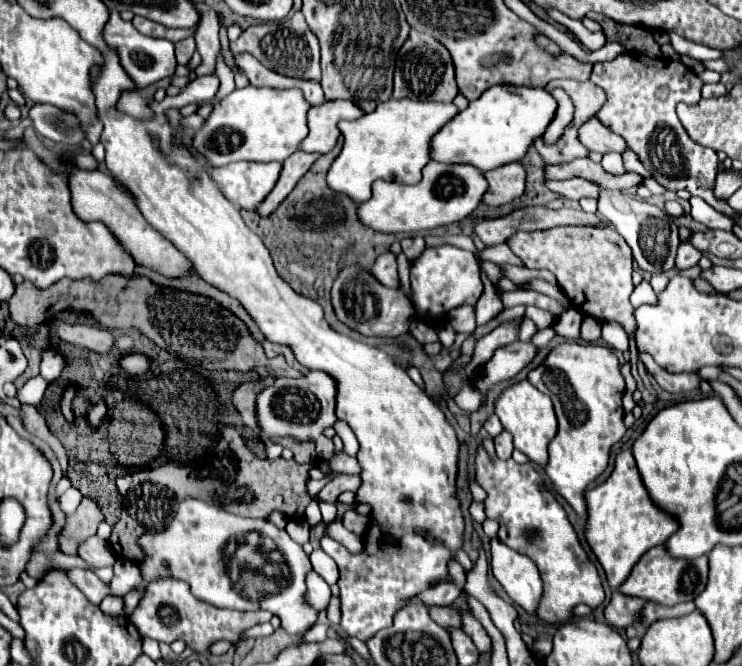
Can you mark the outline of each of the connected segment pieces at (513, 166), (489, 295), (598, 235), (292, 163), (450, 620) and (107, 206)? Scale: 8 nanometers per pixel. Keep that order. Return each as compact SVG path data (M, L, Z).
M511 162L485 172L485 178L489 178L489 190L483 198L483 204L501 206L519 198L525 192L527 172L521 162Z
M481 268L481 279L484 285L483 296L479 298L477 306L475 306L475 312L477 312L477 326L483 326L487 324L495 314L499 314L503 310L503 304L499 300L499 296L495 294L493 285L487 278L485 272Z
M573 226L573 228L549 228L549 230L535 230L535 232L517 232L509 238L509 248L525 262L527 268L547 268L551 270L557 280L559 286L563 288L563 292L569 296L571 304L575 306L575 310L579 310L581 314L585 312L587 316L593 316L601 322L605 320L617 320L623 324L625 332L629 336L633 336L633 306L629 304L629 296L633 292L633 282L631 282L631 264L633 264L633 256L629 246L625 244L625 240L617 234L617 230L613 226L605 228L605 230L597 230L597 228L589 228L589 226Z
M295 152L295 154L291 154L283 162L283 170L281 170L281 178L277 180L277 186L259 204L259 214L261 216L269 216L291 194L293 186L297 186L297 182L303 178L305 170L309 170L319 156L321 154L315 154L315 152L313 154L307 154L307 152Z
M465 592L449 606L427 606L427 610L429 610L431 618L445 630L461 628L461 614L471 612L467 598L465 598Z
M75 168L69 174L69 188L73 192L75 214L81 220L105 222L117 234L117 238L121 238L121 244L133 254L137 264L159 270L161 274L175 276L175 278L195 272L191 262L167 238L161 238L161 234L157 234L157 230L153 230L153 226L149 226L149 222L145 222L139 208L133 204L133 200L125 192L121 192L115 186L115 182L109 174L99 172L99 170L79 170L79 168Z

